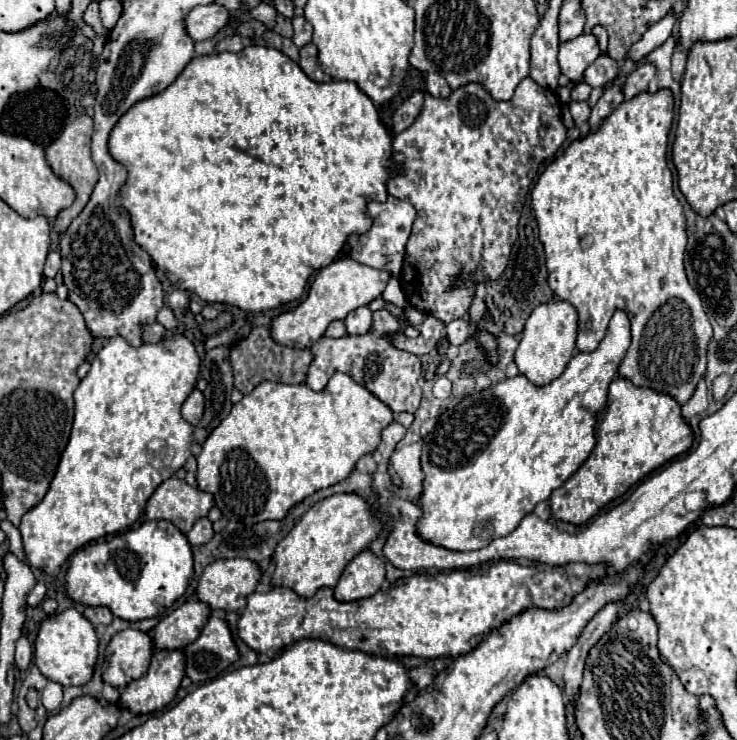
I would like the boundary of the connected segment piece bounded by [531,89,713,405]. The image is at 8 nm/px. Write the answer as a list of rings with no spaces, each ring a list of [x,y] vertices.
[[[659,89],[655,95],[649,93],[639,93],[637,97],[633,97],[631,101],[621,103],[601,125],[601,129],[593,135],[587,135],[585,139],[579,139],[575,143],[571,143],[565,153],[561,153],[547,169],[545,173],[539,177],[533,193],[531,193],[531,205],[535,211],[535,219],[539,225],[539,239],[545,247],[545,255],[547,255],[547,271],[549,271],[549,287],[555,295],[555,299],[559,301],[567,301],[571,303],[577,313],[579,313],[579,333],[577,333],[577,351],[579,353],[591,353],[597,349],[597,345],[601,343],[601,339],[607,333],[607,323],[613,317],[613,313],[617,309],[625,311],[629,315],[631,321],[631,333],[633,335],[633,349],[627,351],[625,359],[619,365],[619,375],[623,379],[629,379],[635,387],[647,387],[665,395],[671,395],[679,405],[685,405],[689,401],[689,397],[693,395],[699,379],[705,375],[707,369],[707,343],[713,335],[711,331],[711,323],[705,315],[705,309],[701,305],[701,297],[699,293],[689,285],[687,275],[685,275],[685,267],[683,267],[683,255],[685,255],[685,245],[687,245],[687,233],[685,233],[685,215],[683,215],[683,207],[677,201],[677,197],[673,195],[673,177],[671,171],[667,167],[667,143],[669,143],[669,131],[671,131],[671,123],[673,123],[673,95],[667,89]]]

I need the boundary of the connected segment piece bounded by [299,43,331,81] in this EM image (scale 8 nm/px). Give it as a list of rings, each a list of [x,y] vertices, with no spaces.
[[[313,43],[305,45],[301,49],[301,61],[299,67],[305,71],[305,75],[313,81],[329,81],[331,77],[319,67],[319,59],[317,59],[317,47]]]

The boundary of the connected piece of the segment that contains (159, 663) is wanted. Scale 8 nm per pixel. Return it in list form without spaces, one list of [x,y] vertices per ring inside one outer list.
[[[155,651],[153,659],[149,663],[149,669],[141,679],[131,681],[119,695],[119,707],[127,709],[137,715],[149,715],[159,709],[163,709],[177,693],[179,683],[183,679],[183,667],[185,667],[185,655],[183,651]]]

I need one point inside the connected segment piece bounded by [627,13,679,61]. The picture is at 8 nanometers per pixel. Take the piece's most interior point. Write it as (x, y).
(657, 34)

